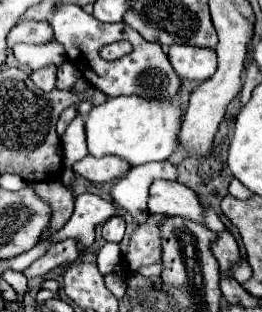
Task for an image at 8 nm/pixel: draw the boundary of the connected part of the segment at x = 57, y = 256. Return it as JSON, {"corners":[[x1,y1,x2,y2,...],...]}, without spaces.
{"corners":[[64,239,52,245,40,259,36,259,28,269,24,269,26,279,42,277,44,273,52,271,58,265,70,265,78,259,78,245,74,239]]}

